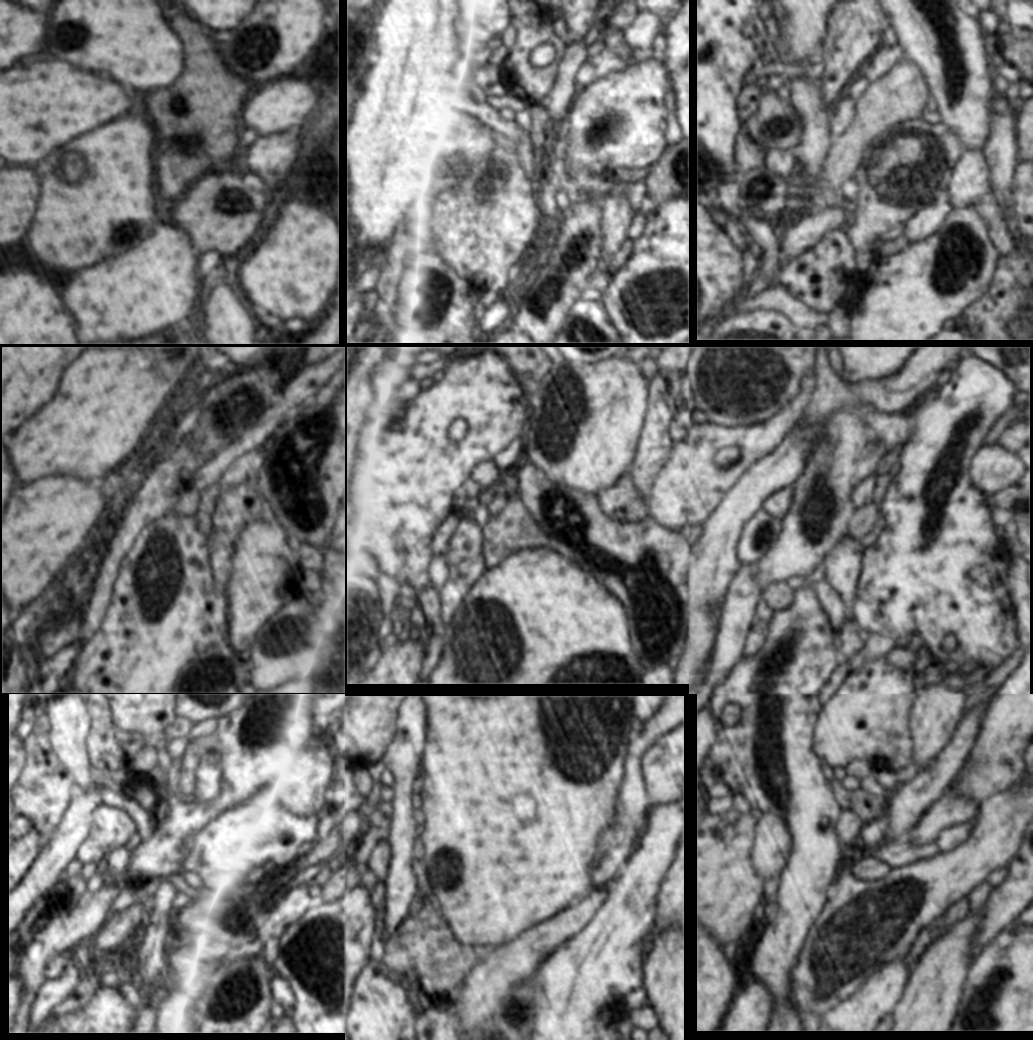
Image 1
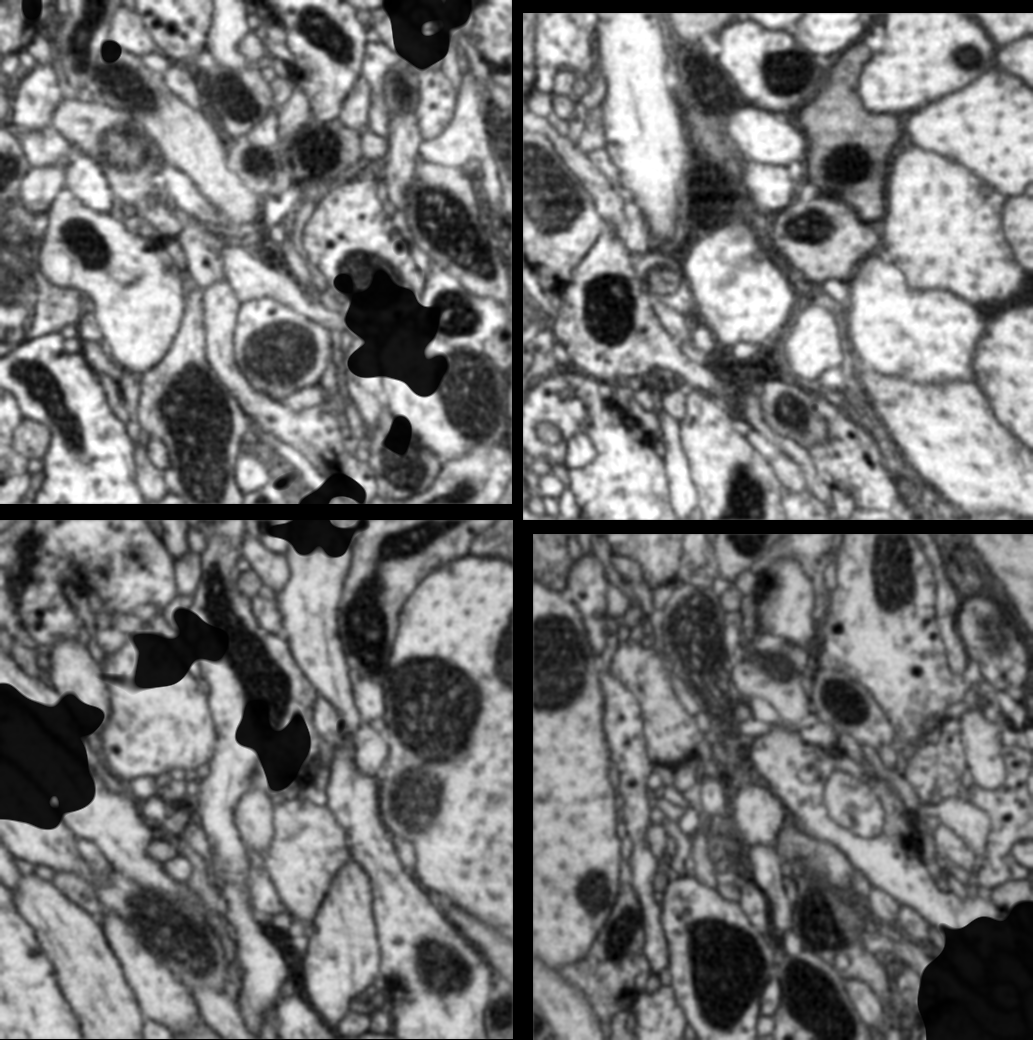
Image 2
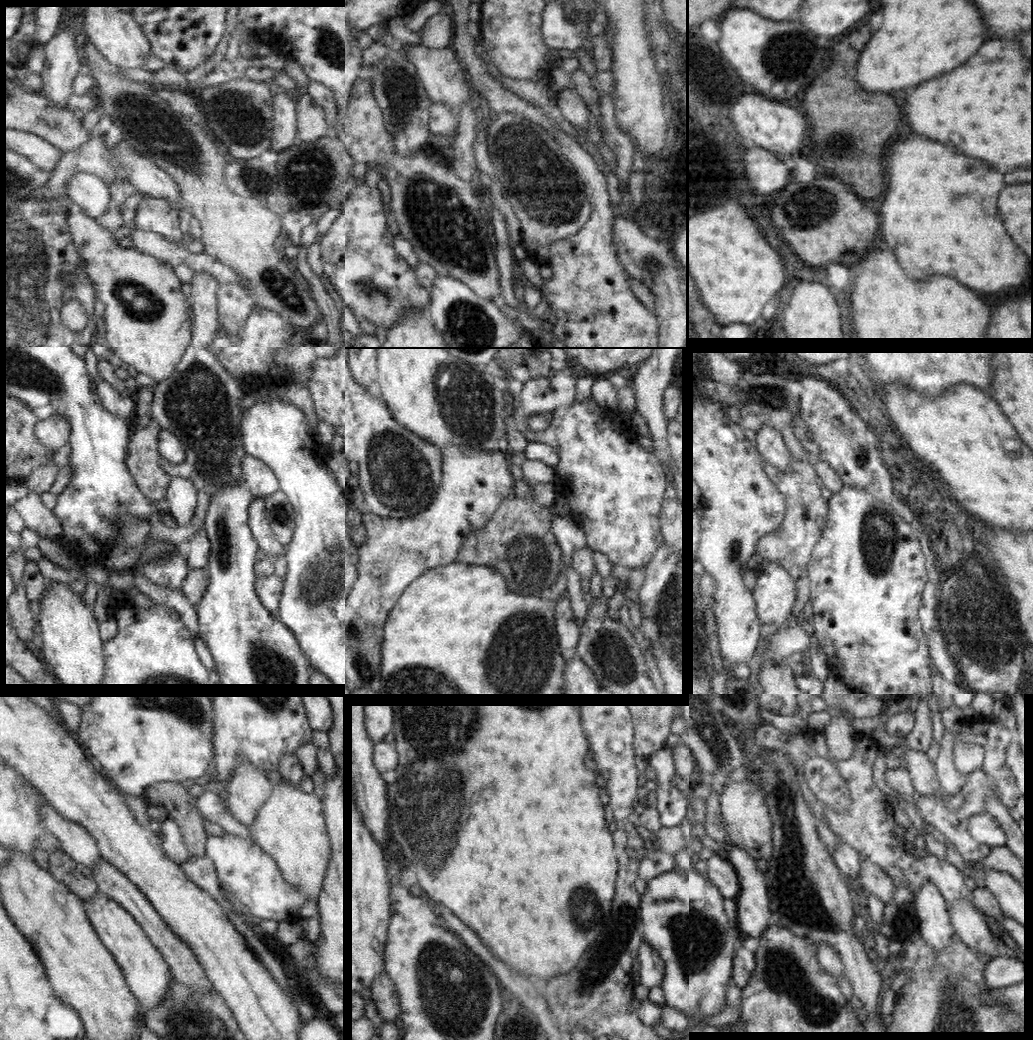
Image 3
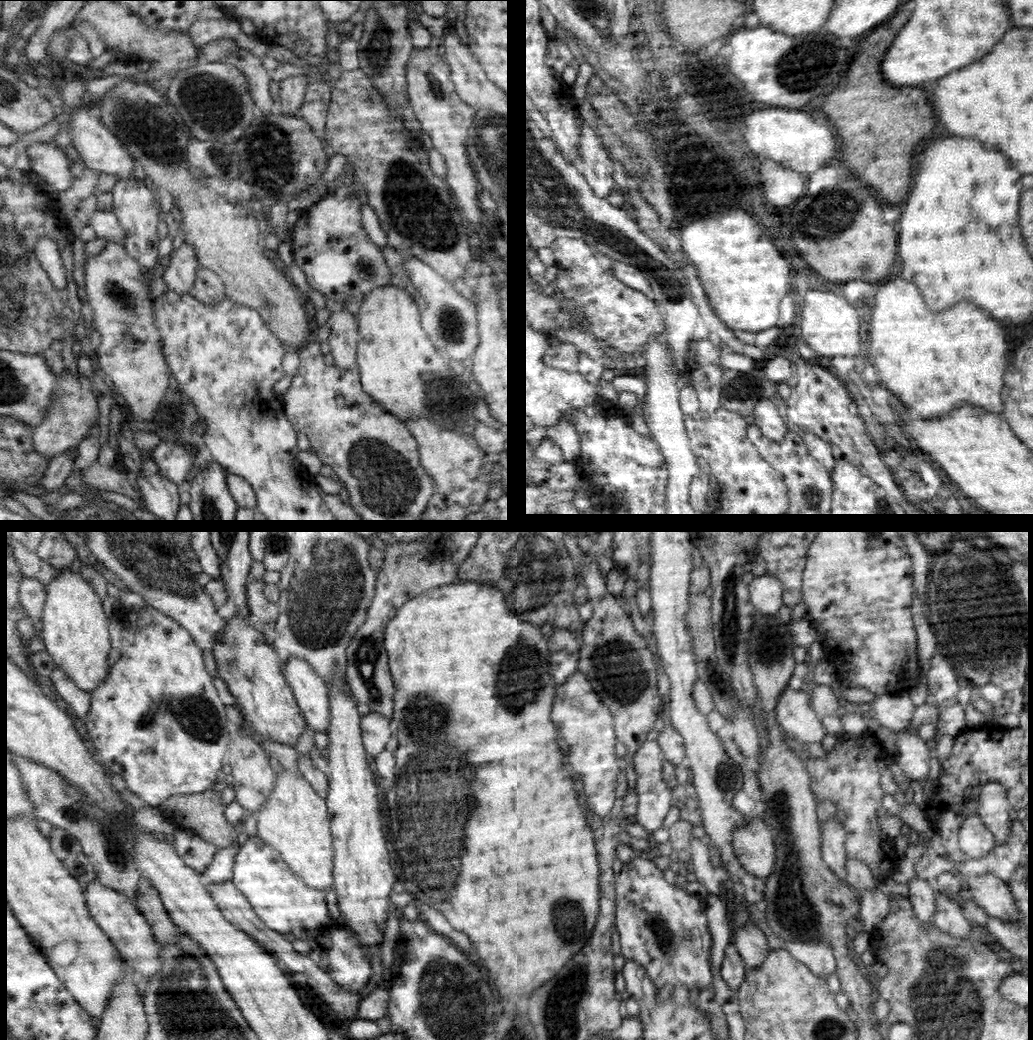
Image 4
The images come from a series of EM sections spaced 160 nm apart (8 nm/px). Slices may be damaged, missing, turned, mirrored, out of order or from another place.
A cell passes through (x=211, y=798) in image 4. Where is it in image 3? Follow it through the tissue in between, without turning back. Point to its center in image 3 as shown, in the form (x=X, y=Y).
(x=182, y=807)

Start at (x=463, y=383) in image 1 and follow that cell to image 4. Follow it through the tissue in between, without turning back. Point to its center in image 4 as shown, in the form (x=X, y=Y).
(x=624, y=469)

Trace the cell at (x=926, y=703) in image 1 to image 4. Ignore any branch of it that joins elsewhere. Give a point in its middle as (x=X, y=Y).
(x=78, y=634)

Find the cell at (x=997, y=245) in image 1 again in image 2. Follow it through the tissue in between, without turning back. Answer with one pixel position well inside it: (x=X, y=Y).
(x=43, y=186)

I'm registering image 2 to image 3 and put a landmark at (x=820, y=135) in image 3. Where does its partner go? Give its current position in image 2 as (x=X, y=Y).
(x=828, y=156)

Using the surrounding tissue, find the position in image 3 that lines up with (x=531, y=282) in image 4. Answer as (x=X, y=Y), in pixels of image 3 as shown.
(x=529, y=289)

